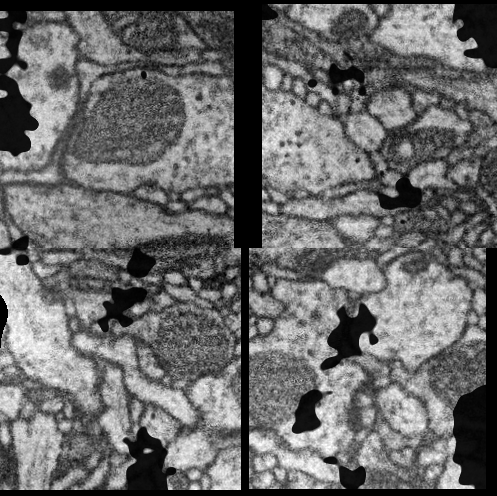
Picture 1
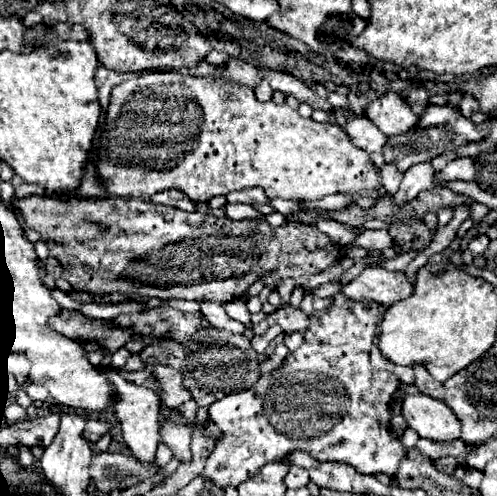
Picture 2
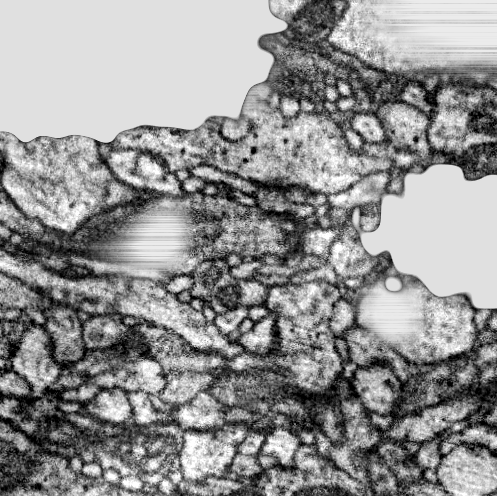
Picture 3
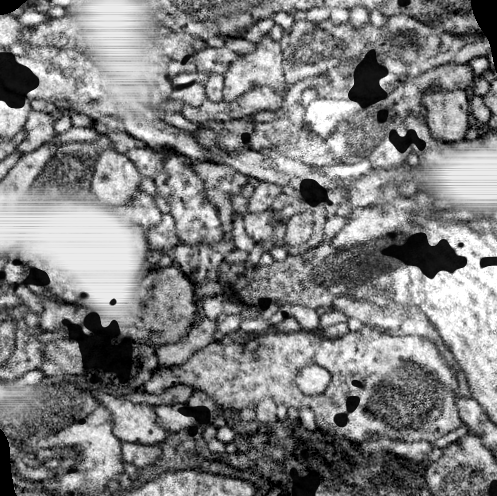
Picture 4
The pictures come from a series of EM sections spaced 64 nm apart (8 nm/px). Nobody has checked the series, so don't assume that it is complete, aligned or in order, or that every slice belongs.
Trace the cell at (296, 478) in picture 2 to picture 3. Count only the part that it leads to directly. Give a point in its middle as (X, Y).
(253, 443)

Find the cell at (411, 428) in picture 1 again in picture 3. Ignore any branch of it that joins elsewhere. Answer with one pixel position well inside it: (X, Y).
(377, 387)

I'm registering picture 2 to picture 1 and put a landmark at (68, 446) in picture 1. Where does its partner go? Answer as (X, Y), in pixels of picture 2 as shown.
(100, 473)

